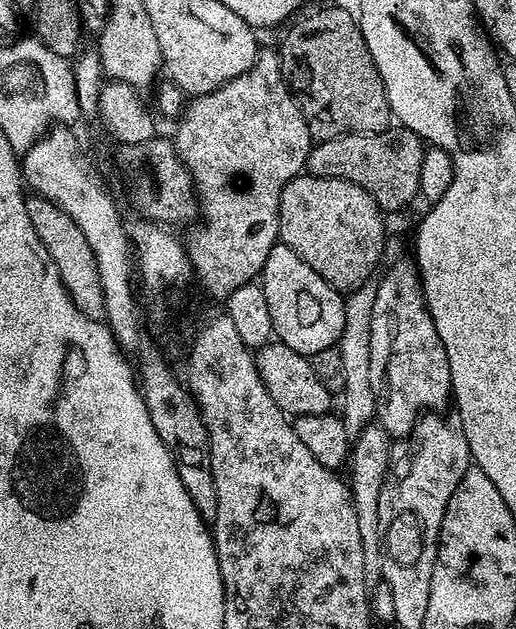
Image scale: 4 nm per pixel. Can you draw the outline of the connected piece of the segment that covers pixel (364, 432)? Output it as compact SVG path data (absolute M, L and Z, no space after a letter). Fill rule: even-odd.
M374 419L361 428L351 445L347 462L347 484L353 494L353 506L359 515L359 539L363 539L363 575L366 586L373 587L381 581L383 555L381 554L381 532L379 531L379 491L383 491L385 476L389 470L391 438L381 422Z

